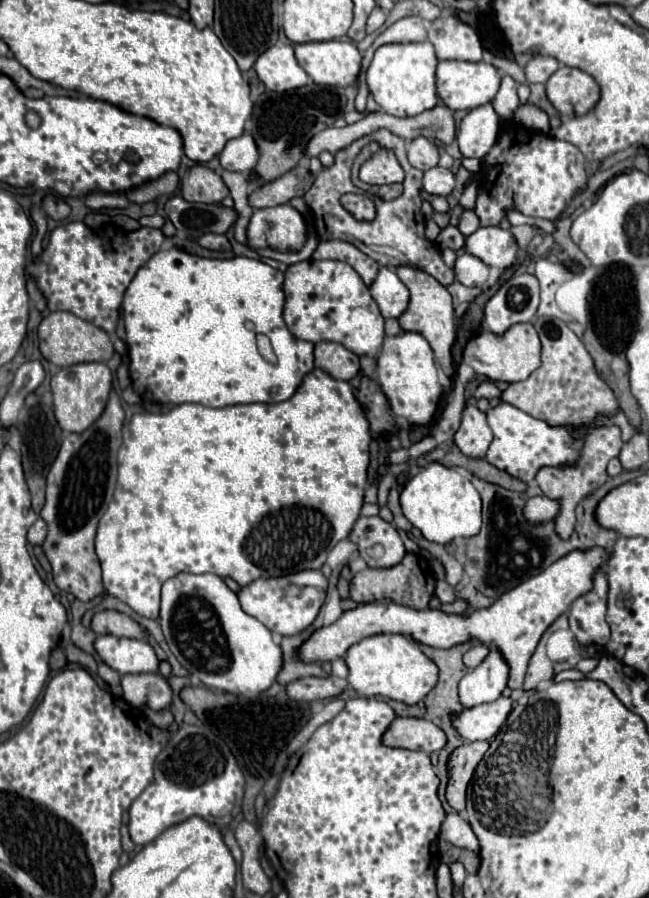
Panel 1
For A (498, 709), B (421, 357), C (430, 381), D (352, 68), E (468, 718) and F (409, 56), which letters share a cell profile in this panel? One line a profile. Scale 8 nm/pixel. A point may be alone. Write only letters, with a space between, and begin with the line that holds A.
A E
B C
D
F

